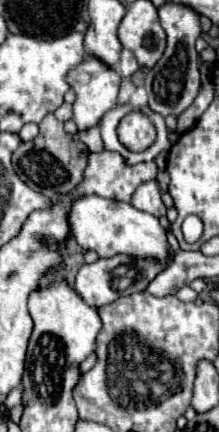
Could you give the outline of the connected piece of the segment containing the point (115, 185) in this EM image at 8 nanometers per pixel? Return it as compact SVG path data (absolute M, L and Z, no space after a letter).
M102 151L102 153L90 153L86 177L78 185L78 195L90 195L96 193L100 197L108 199L120 199L130 201L134 189L150 179L156 179L158 167L154 161L150 163L138 163L138 165L126 165L124 159L118 153Z

